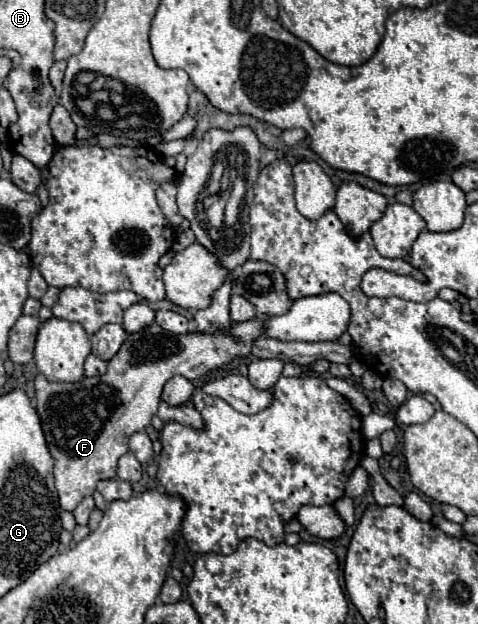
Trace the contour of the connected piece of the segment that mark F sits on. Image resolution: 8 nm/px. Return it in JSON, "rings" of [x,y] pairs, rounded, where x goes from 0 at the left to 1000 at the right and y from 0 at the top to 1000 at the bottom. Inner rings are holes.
{"rings":[[[548,510],[519,513],[510,519],[485,519],[485,538],[477,538],[469,532],[460,532],[452,538],[435,538],[435,535],[418,535],[418,532],[368,538],[368,535],[343,532],[331,519],[318,519],[305,529],[272,535],[259,545],[247,567],[226,580],[226,596],[209,606],[176,606],[172,615],[167,612],[138,615],[138,612],[105,612],[105,609],[96,609],[96,603],[79,599],[71,609],[75,641],[79,641],[75,657],[88,673],[88,689],[96,699],[100,721],[117,740],[113,769],[117,769],[117,785],[126,795],[126,811],[134,817],[155,817],[159,808],[176,795],[192,795],[205,769],[243,763],[247,734],[268,724],[268,702],[280,692],[293,692],[314,679],[318,667],[331,657],[339,619],[347,615],[347,609],[356,609],[364,599],[381,599],[393,609],[410,609],[410,606],[423,606],[427,599],[460,590],[464,583],[477,583],[494,571],[515,574],[519,545],[531,545],[536,538],[548,535],[544,513]]]}

